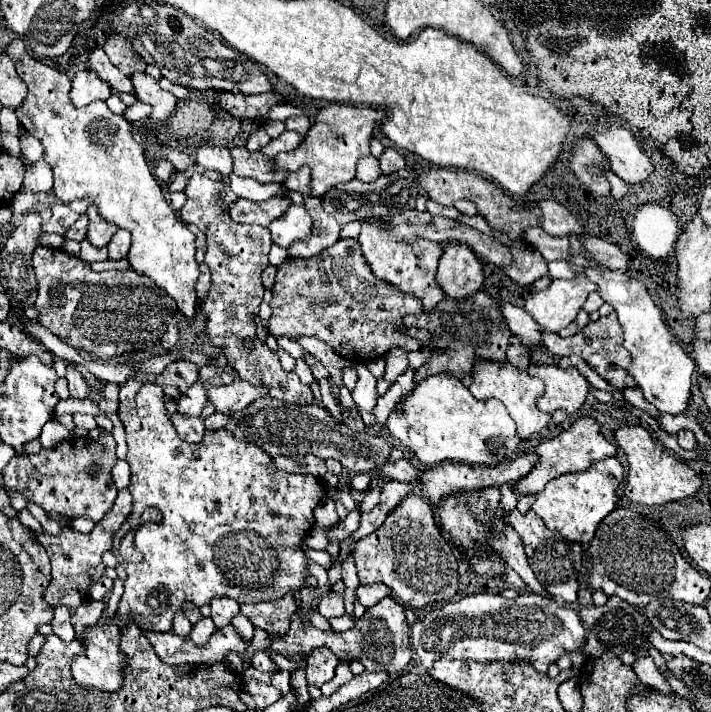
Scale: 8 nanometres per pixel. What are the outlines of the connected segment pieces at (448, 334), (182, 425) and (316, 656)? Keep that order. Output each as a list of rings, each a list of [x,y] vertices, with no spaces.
[[[478,292],[472,298],[462,298],[462,300],[444,298],[432,314],[422,312],[418,316],[408,316],[404,318],[404,324],[418,326],[436,334],[438,340],[434,344],[434,350],[448,348],[448,352],[434,356],[426,368],[416,370],[416,382],[420,382],[422,378],[430,374],[440,374],[440,372],[448,372],[448,374],[454,374],[456,378],[462,378],[466,372],[472,372],[474,354],[478,358],[502,362],[506,360],[506,350],[510,346],[510,336],[512,336],[508,322],[502,316],[502,306],[486,292]]]
[[[174,414],[172,424],[178,430],[180,438],[189,443],[201,442],[204,436],[204,420],[202,416],[184,418],[184,414]]]
[[[320,646],[316,650],[312,650],[307,657],[308,661],[308,684],[320,688],[324,682],[332,680],[334,670],[338,666],[338,658],[336,654],[332,654],[332,650],[328,650],[328,646]]]

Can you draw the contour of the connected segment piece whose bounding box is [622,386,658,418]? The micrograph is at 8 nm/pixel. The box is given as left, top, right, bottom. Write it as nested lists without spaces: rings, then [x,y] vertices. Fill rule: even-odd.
[[[634,386],[634,388],[624,388],[622,394],[624,394],[626,402],[630,402],[632,406],[636,406],[636,408],[648,412],[650,416],[656,416],[656,418],[658,418],[658,410],[640,394],[640,388],[638,388],[638,386]]]

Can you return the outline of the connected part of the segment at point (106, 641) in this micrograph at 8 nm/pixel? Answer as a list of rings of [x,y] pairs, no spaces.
[[[100,622],[86,630],[84,646],[86,652],[82,656],[76,656],[72,662],[72,676],[74,680],[84,688],[98,688],[104,692],[116,692],[124,684],[124,670],[128,664],[128,658],[120,650],[120,638],[122,630],[114,622]]]

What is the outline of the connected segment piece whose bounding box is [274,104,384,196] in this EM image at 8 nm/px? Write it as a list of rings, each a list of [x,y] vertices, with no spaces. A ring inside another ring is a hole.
[[[330,104],[316,114],[314,124],[308,130],[304,142],[292,152],[278,154],[274,158],[274,166],[278,170],[298,170],[300,166],[308,166],[312,170],[310,194],[324,196],[332,186],[356,178],[354,174],[356,162],[362,156],[370,154],[370,140],[374,126],[382,120],[384,120],[384,110],[376,110],[368,106],[352,106],[352,104]]]

